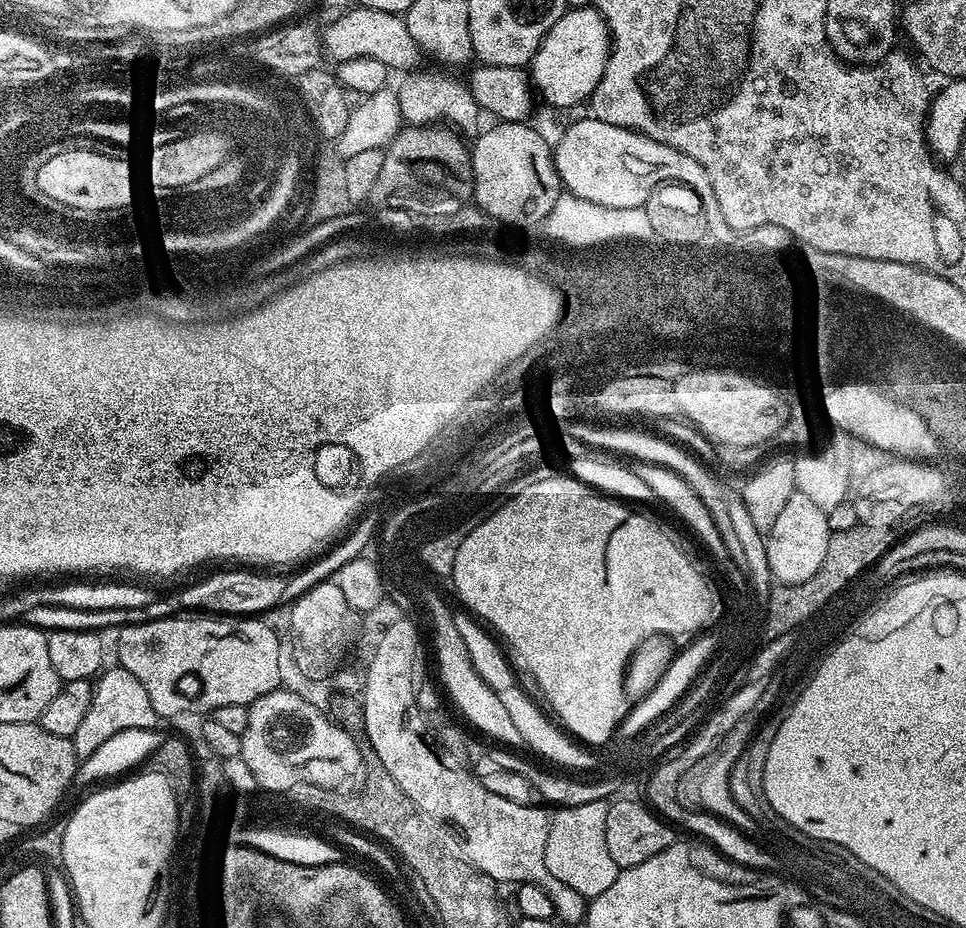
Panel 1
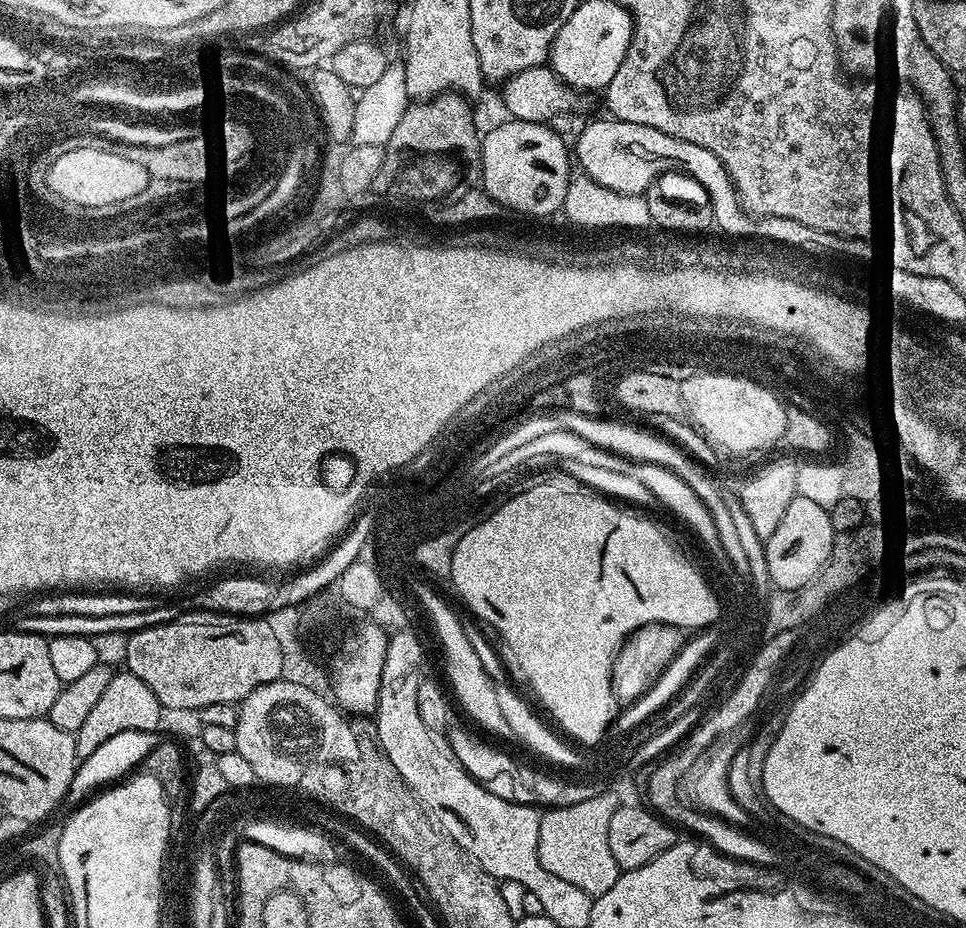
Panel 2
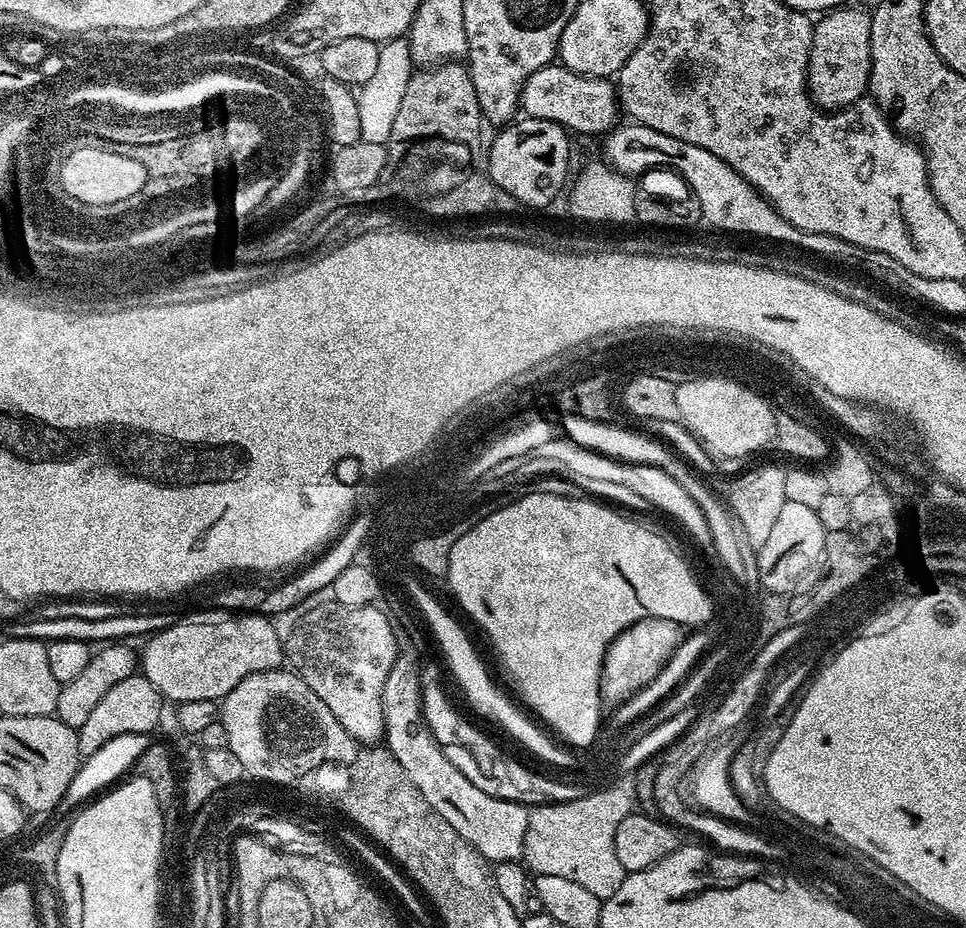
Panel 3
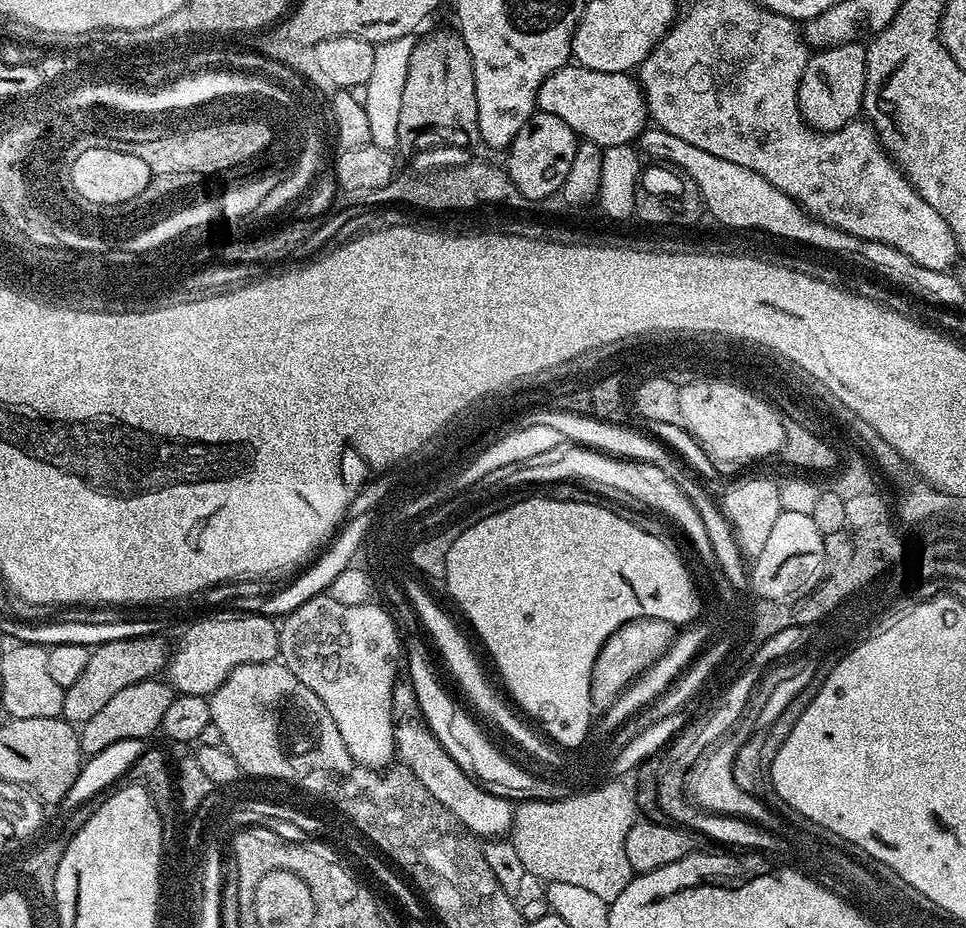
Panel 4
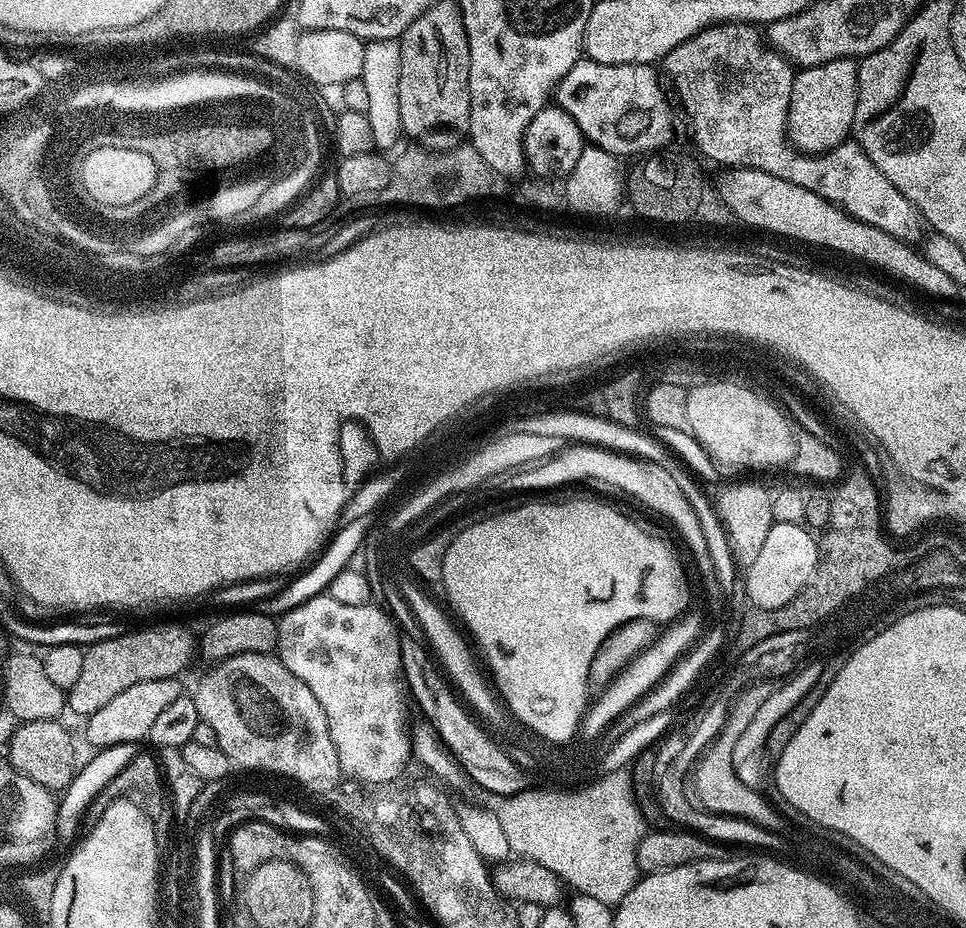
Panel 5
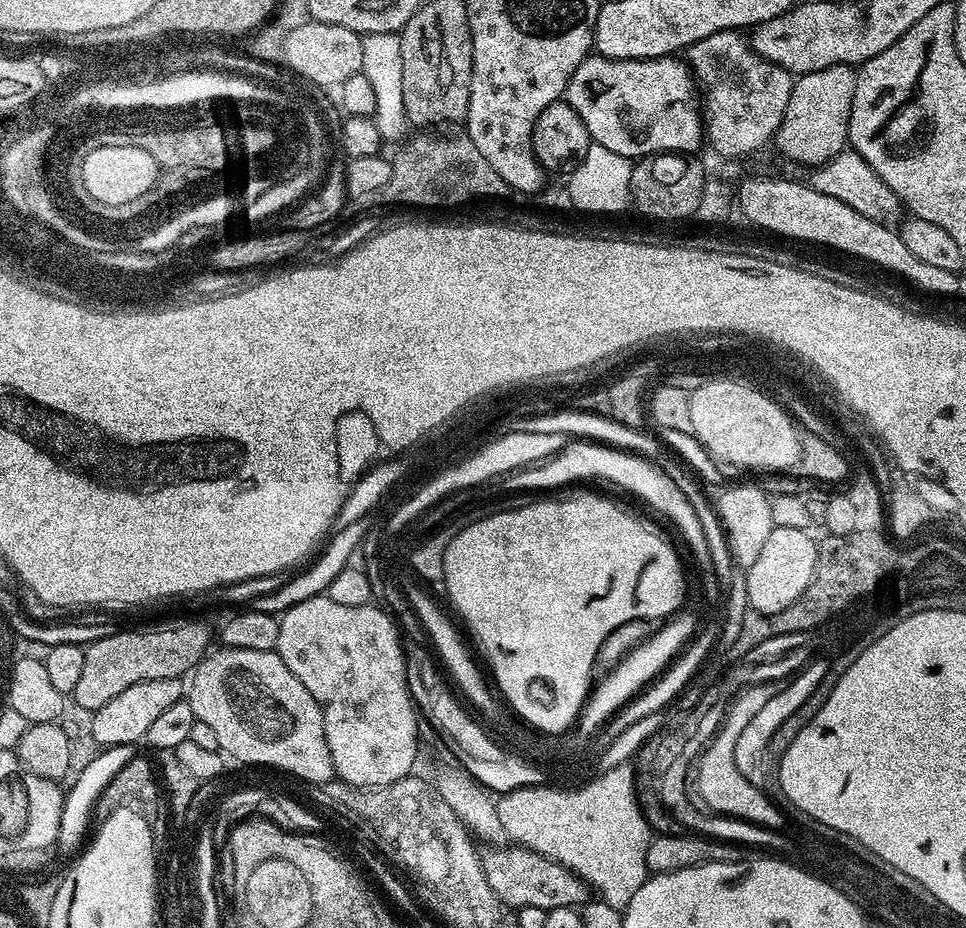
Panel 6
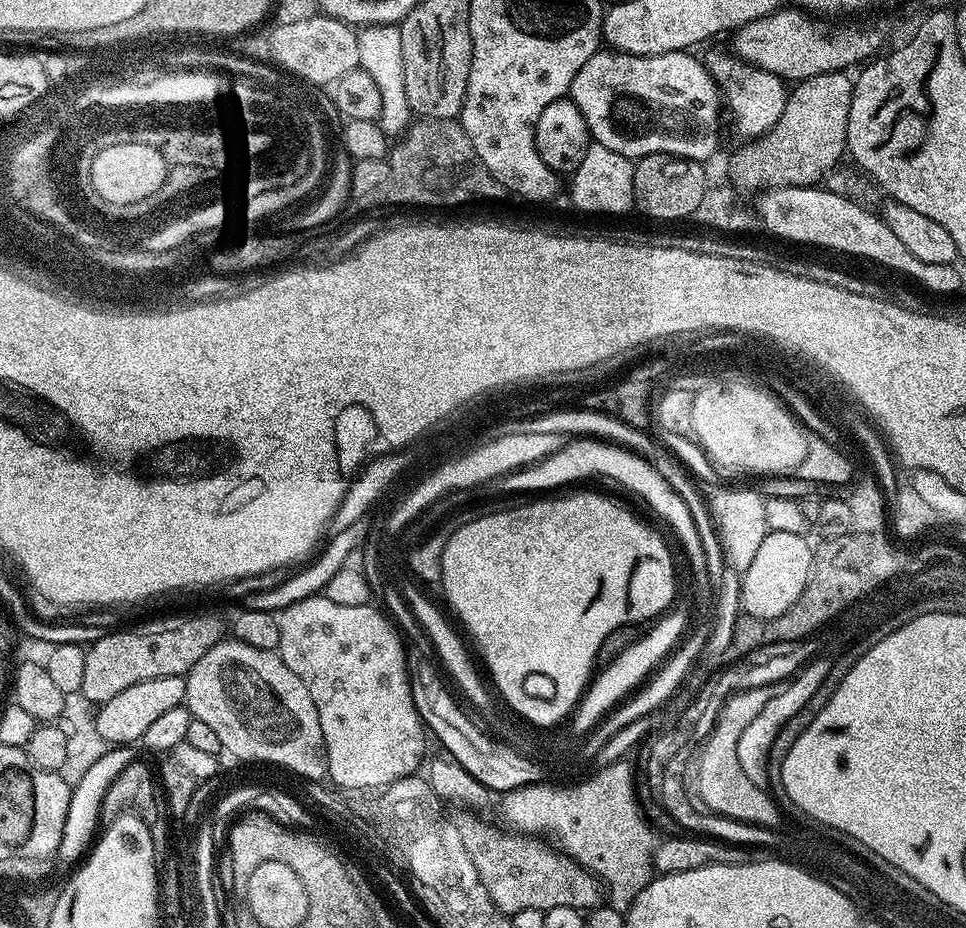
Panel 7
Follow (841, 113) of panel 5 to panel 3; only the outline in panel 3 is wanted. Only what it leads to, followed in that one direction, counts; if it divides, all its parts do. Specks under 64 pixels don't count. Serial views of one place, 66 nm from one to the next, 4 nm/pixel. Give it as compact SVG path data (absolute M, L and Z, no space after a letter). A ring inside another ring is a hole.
M841 6L833 8L815 21L812 33L812 49L808 59L808 94L813 104L825 110L848 108L868 92L868 79L872 73L870 56L870 26L872 17L860 8Z

